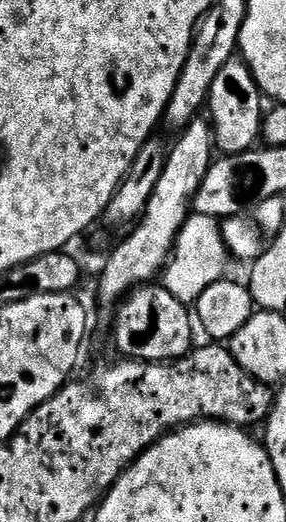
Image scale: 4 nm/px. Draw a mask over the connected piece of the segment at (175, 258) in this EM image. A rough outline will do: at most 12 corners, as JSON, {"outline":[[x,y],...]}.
{"outline":[[190,214],[163,272],[171,297],[196,304],[226,278],[221,223]]}

